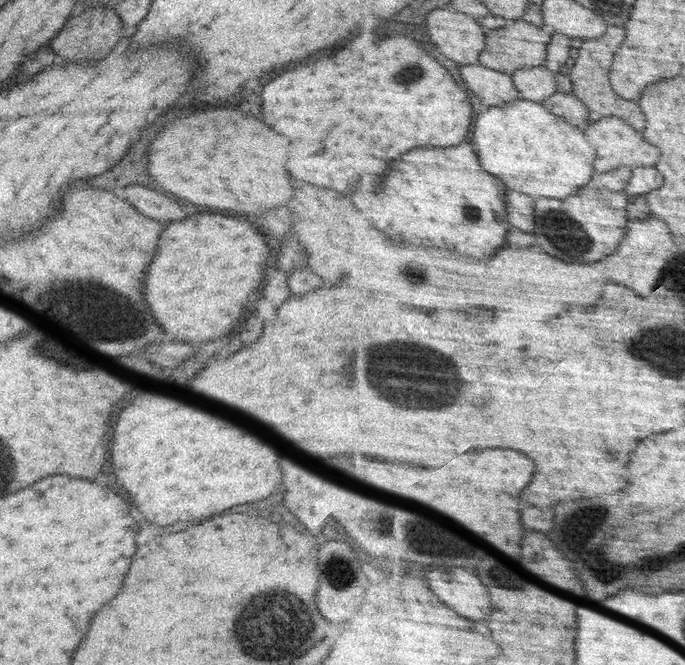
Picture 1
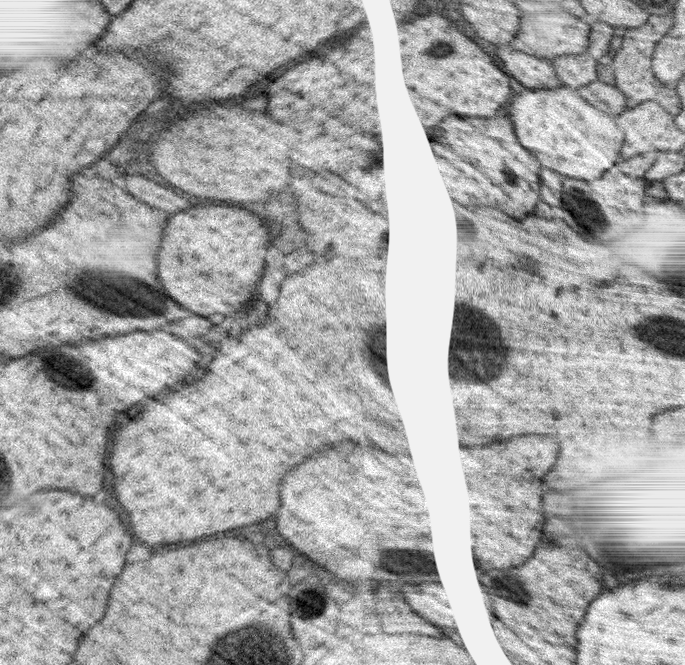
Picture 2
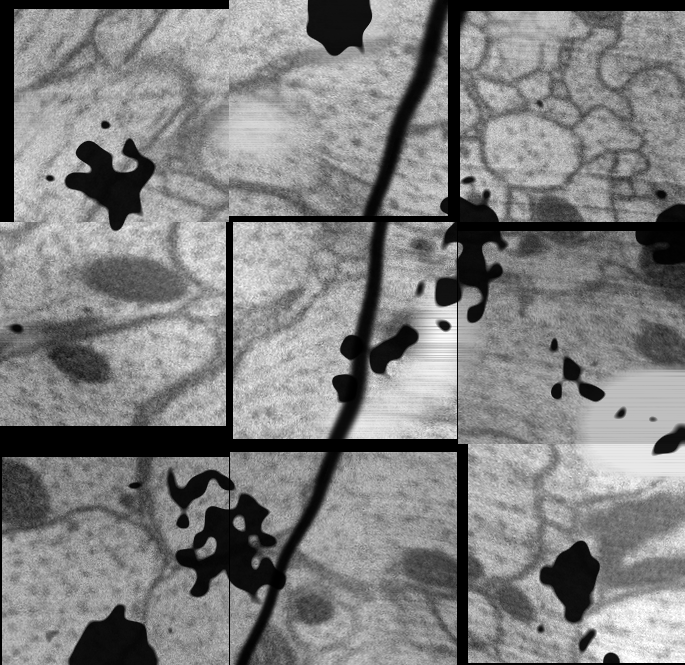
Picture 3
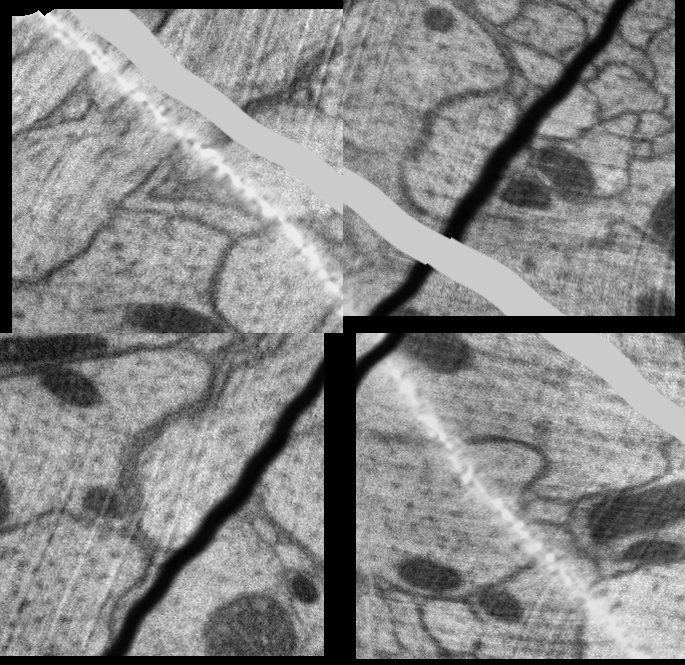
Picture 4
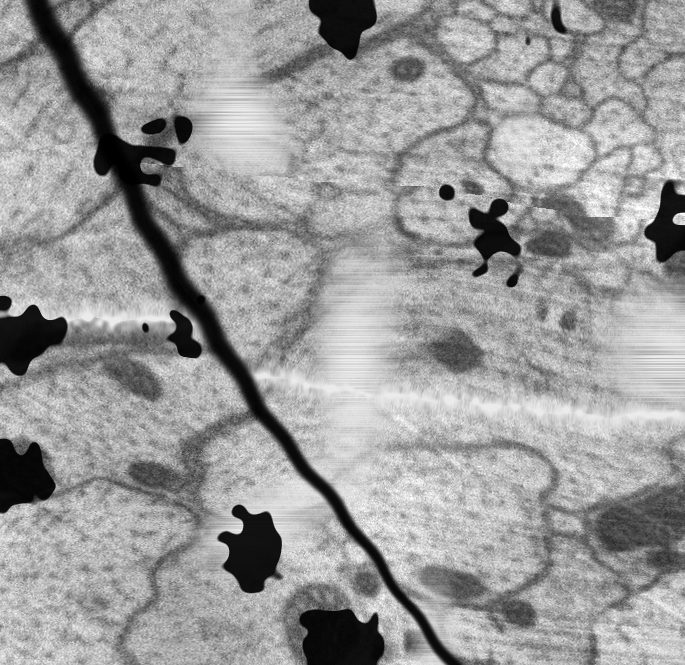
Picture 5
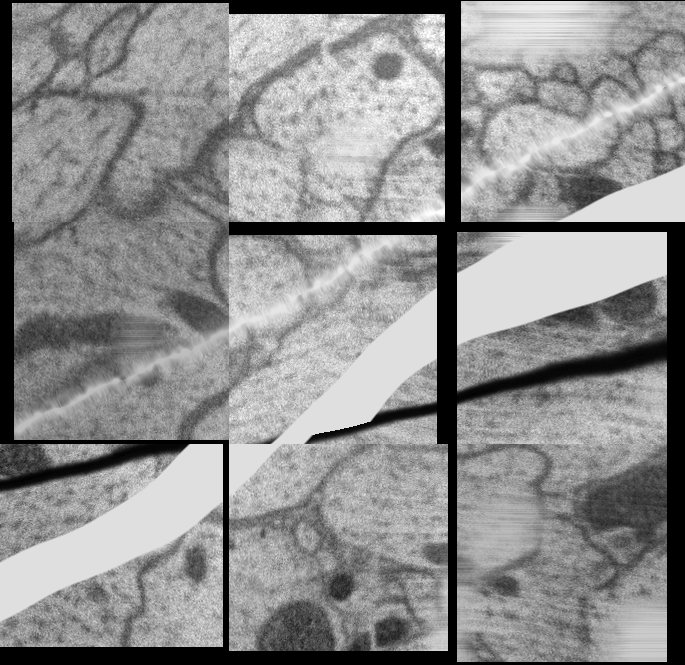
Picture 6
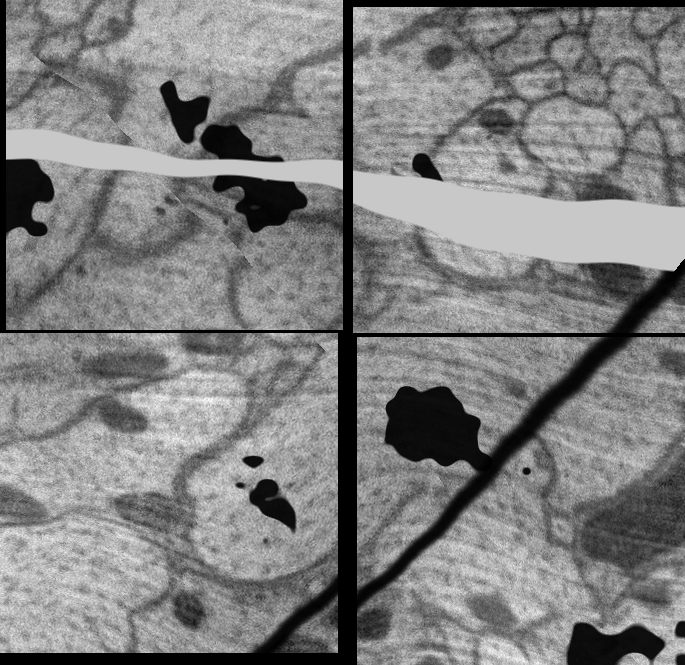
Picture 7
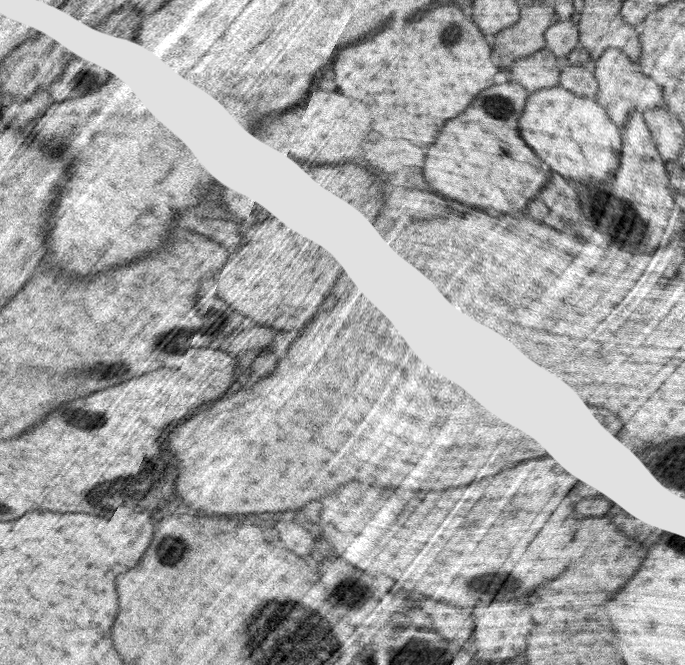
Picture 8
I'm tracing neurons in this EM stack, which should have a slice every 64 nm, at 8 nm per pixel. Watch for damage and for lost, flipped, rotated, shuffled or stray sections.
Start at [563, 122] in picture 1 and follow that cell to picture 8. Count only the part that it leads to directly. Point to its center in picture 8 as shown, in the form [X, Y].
[568, 134]

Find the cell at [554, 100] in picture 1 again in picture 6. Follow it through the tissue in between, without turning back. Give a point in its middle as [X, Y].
[570, 97]

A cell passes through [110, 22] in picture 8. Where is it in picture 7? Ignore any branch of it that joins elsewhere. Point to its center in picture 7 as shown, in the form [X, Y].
[110, 17]

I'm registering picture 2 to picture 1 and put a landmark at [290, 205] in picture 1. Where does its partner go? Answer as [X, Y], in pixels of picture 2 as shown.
[282, 189]

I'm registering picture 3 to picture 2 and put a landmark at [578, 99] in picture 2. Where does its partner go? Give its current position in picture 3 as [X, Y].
[535, 113]

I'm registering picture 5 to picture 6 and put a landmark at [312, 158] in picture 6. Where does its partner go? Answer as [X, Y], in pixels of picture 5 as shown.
[312, 152]

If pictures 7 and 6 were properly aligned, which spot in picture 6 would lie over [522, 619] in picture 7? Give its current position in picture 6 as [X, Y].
[496, 567]

